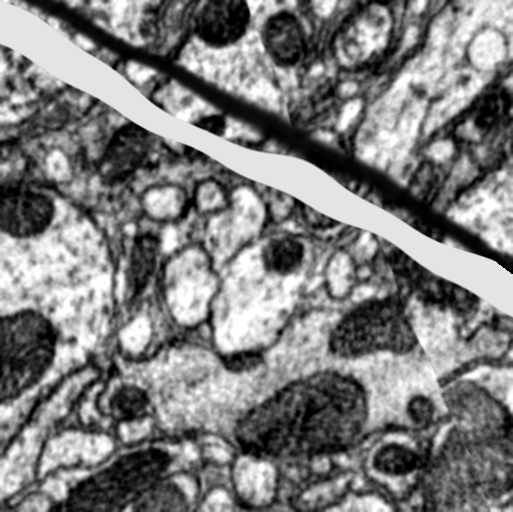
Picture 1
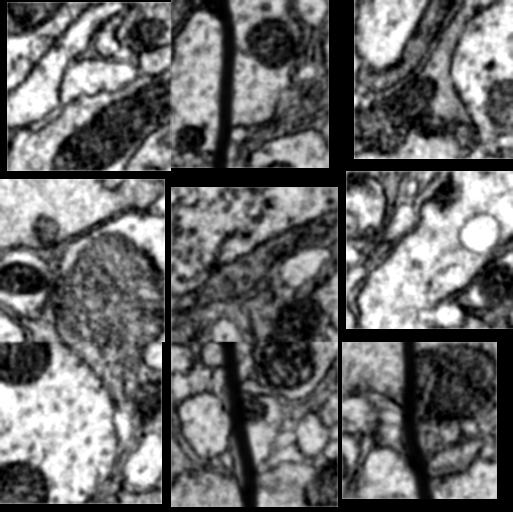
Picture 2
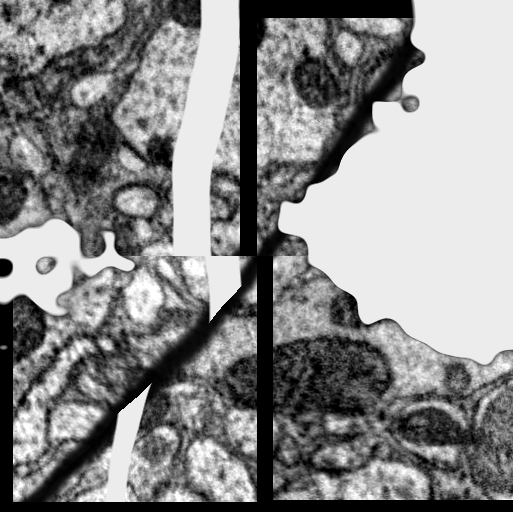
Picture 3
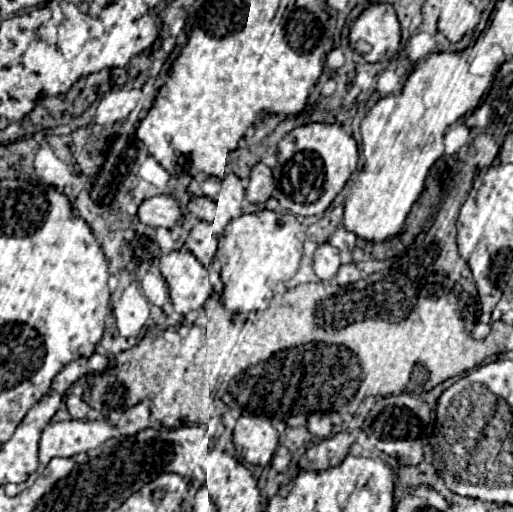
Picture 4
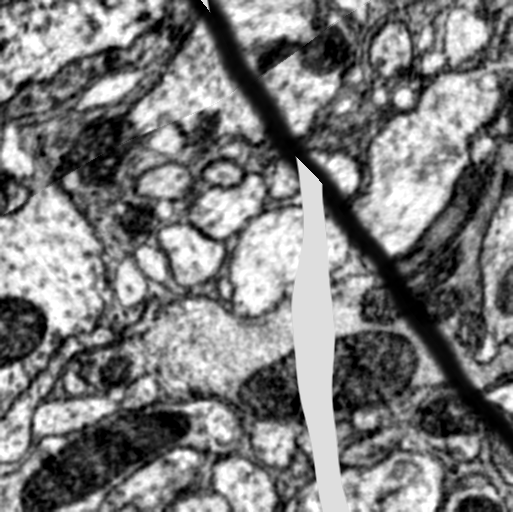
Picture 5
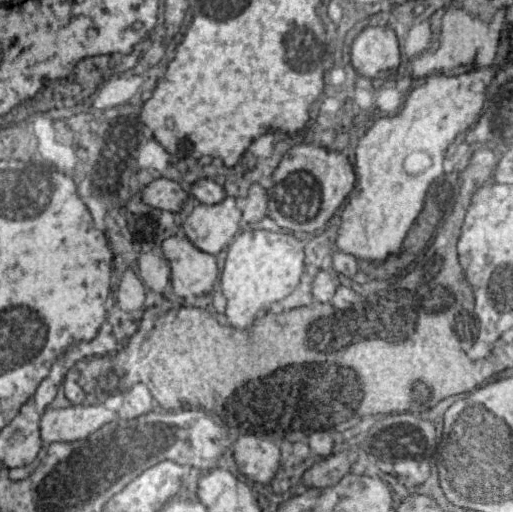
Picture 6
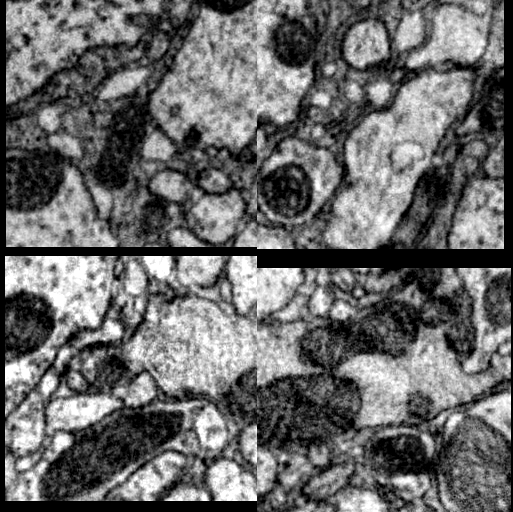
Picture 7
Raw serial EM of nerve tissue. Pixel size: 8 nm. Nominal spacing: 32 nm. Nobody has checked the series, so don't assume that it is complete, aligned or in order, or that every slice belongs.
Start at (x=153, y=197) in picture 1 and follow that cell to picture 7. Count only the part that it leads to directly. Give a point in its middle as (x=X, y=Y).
(x=171, y=185)

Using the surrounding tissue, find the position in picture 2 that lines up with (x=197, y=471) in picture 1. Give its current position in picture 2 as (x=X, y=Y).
(x=361, y=431)

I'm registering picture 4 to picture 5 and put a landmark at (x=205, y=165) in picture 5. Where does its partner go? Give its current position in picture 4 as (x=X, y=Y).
(x=190, y=199)

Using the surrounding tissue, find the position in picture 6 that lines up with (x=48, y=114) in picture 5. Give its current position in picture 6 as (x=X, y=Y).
(x=73, y=109)

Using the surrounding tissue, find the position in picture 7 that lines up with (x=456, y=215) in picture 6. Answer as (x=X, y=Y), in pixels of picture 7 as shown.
(x=446, y=208)

